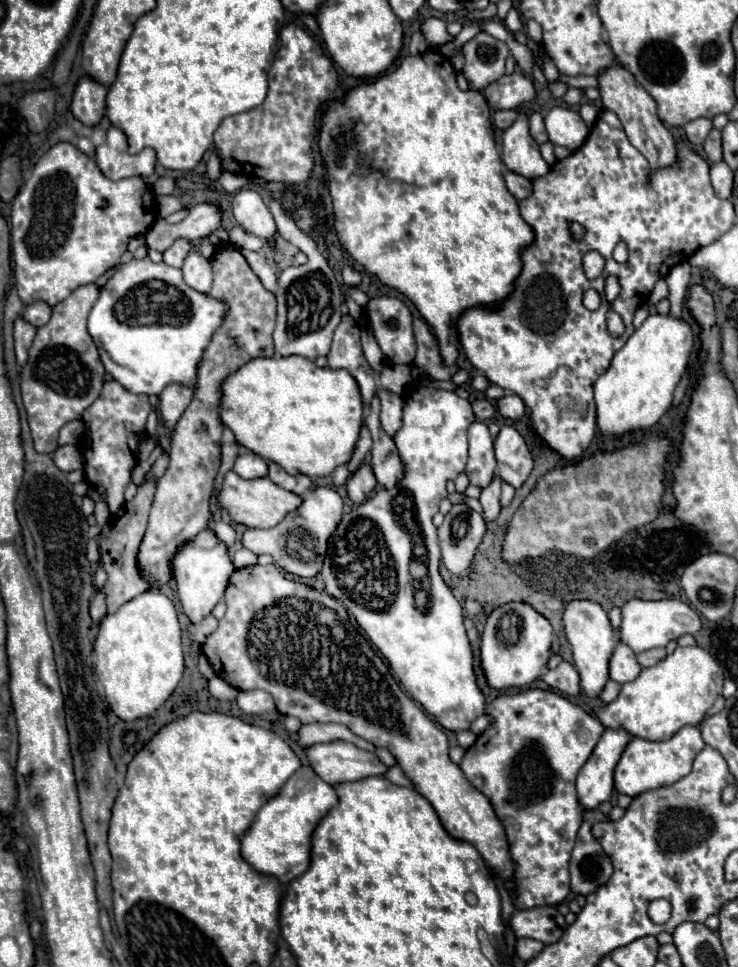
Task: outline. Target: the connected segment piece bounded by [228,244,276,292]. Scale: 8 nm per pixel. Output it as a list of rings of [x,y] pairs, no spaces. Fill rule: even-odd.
[[[228,244],[230,248],[236,248],[242,252],[242,256],[246,258],[248,266],[252,268],[252,272],[260,278],[260,282],[264,284],[264,288],[268,288],[270,292],[276,290],[276,272],[274,268],[268,264],[266,256],[260,254],[260,252],[250,252],[250,250],[244,250],[242,246],[236,246],[236,244]]]

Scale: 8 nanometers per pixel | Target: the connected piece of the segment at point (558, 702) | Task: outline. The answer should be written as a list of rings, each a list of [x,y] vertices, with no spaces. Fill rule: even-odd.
[[[540,688],[522,690],[518,694],[500,694],[486,706],[486,714],[490,716],[490,726],[476,738],[474,746],[466,750],[460,770],[468,782],[490,800],[498,820],[504,826],[510,856],[516,864],[512,874],[516,910],[556,906],[570,894],[568,862],[582,822],[582,806],[574,790],[576,774],[590,758],[604,726],[568,698]]]

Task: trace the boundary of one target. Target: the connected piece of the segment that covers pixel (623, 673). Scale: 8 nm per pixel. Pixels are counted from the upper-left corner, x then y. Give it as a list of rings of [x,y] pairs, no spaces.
[[[618,642],[612,658],[610,658],[610,678],[624,684],[624,682],[630,682],[634,680],[638,674],[640,674],[640,664],[636,660],[636,654],[634,650],[624,644],[624,642]]]

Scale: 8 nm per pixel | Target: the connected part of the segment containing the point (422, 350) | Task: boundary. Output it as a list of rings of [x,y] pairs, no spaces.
[[[414,318],[414,336],[418,344],[418,352],[414,358],[416,368],[424,370],[430,378],[438,378],[438,380],[450,380],[460,370],[458,364],[452,366],[442,364],[438,342],[422,318]]]

